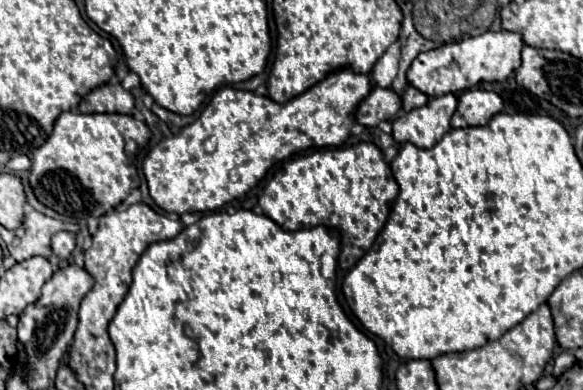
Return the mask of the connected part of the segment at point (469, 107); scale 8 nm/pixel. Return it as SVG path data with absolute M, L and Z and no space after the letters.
M467 90L459 96L457 110L451 118L451 128L483 126L489 118L503 110L503 102L495 92Z

